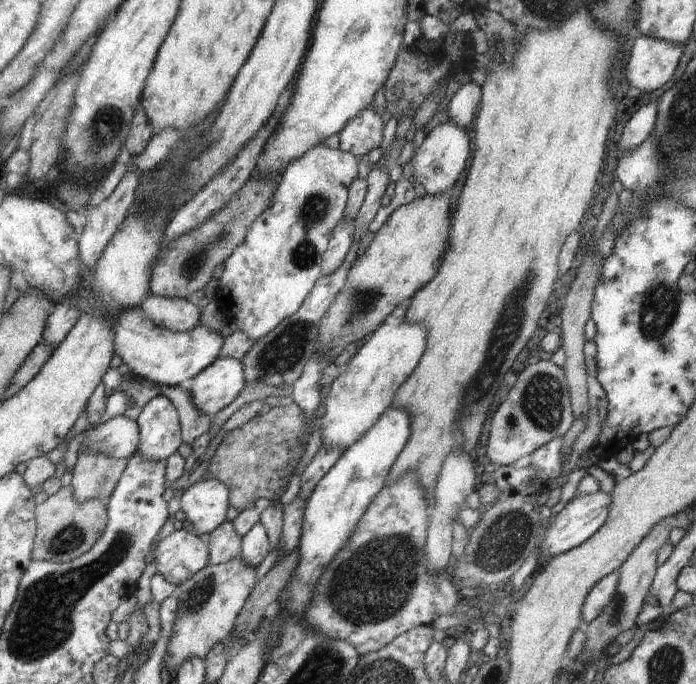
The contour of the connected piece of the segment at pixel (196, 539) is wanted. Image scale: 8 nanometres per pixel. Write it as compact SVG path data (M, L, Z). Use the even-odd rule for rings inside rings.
M182 528L160 541L155 561L157 572L179 586L209 564L209 548L205 538Z

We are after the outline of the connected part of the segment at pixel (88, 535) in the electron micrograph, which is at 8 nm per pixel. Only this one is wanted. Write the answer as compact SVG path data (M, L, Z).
M61 487L42 504L35 505L37 531L33 540L31 558L34 561L67 563L88 552L102 536L107 525L107 507L101 500L77 503L72 487Z

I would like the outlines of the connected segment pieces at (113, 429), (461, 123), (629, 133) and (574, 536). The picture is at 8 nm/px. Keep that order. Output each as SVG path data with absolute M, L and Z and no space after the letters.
M123 415L101 422L94 428L90 425L86 430L88 432L80 442L80 453L83 452L83 446L88 446L94 452L100 452L107 457L127 459L138 449L138 423Z
M470 81L458 89L448 107L449 120L461 129L471 129L473 120L481 104L481 86Z
M654 100L648 106L642 106L627 121L618 144L618 158L623 155L623 152L639 147L655 130L658 103L658 100Z
M604 491L590 493L574 497L565 508L553 519L550 527L545 533L544 539L539 545L538 557L546 557L550 560L553 556L568 552L583 542L586 542L595 532L598 532L606 522L611 505L611 494Z

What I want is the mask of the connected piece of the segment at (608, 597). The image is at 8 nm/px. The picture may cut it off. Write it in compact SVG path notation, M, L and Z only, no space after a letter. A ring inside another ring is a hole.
M619 572L599 580L588 593L582 607L583 625L592 622L611 603L619 583Z

